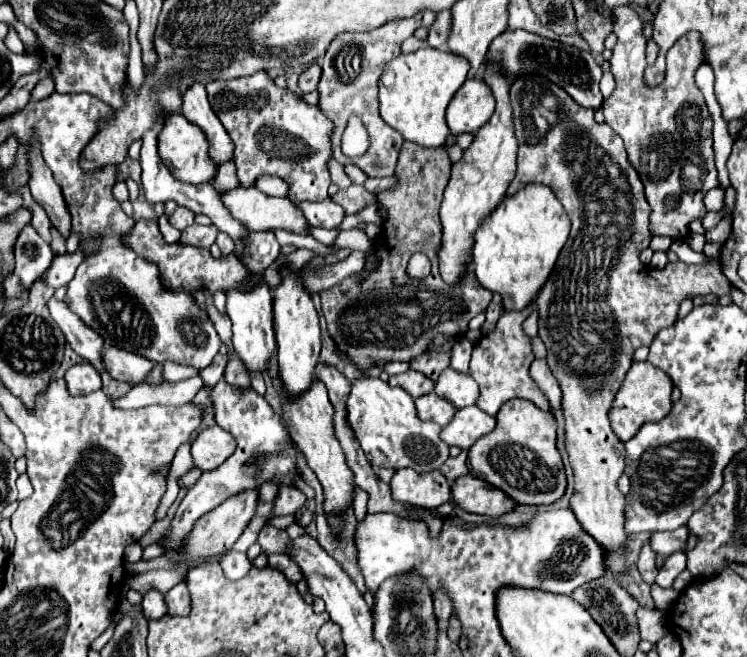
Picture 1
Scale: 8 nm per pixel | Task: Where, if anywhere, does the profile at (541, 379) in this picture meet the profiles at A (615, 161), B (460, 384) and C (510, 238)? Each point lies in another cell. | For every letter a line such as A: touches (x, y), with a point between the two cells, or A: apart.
A: touches (556, 380)
B: apart
C: apart

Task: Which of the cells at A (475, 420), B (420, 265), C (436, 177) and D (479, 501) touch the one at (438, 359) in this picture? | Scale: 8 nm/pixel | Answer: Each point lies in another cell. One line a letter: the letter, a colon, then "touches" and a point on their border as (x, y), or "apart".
A: apart
B: apart
C: touches (418, 357)
D: apart

